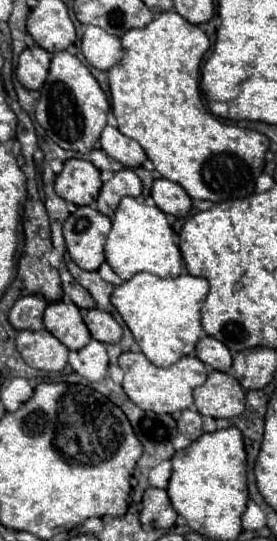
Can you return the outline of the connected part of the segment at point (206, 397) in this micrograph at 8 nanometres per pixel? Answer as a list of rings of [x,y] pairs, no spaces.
[[[211,371],[207,381],[193,391],[195,409],[211,417],[237,417],[245,409],[245,391],[227,371]]]

